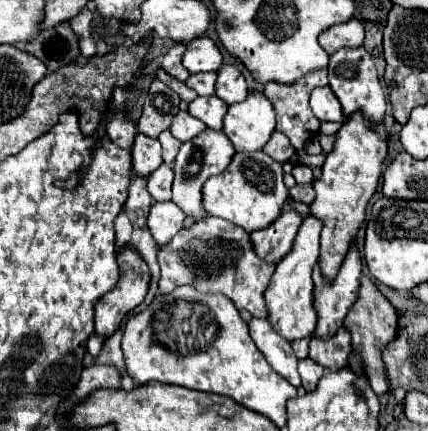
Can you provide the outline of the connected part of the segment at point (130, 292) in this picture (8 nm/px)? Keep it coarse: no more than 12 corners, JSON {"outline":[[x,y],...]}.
{"outline":[[125,246],[121,278],[95,304],[95,334],[109,338],[143,302],[149,270]]}

